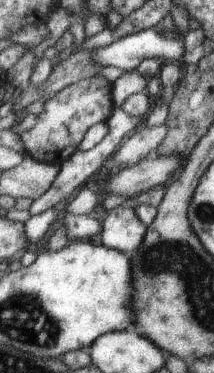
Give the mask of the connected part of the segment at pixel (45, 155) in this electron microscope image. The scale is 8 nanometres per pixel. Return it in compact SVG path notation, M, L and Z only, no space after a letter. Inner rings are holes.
M105 77L84 78L68 87L62 87L57 93L54 93L54 97L47 99L44 103L44 111L40 111L38 115L28 113L26 123L24 123L24 132L20 136L24 147L27 148L28 156L41 162L61 163L68 161L68 158L78 150L78 144L86 131L96 123L108 121L112 115L114 107L111 87L111 83Z

